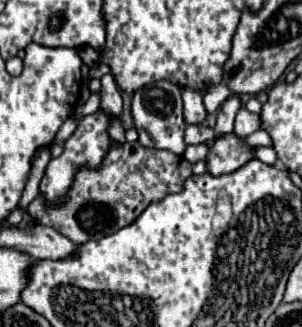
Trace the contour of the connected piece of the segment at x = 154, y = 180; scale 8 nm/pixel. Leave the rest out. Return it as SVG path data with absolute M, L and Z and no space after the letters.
M113 143L113 149L107 153L99 169L81 169L75 175L75 183L65 205L61 205L59 209L49 209L43 205L41 197L37 197L27 207L27 213L41 225L57 229L61 235L69 237L75 243L103 239L105 235L133 223L133 219L137 219L137 215L141 215L141 211L145 211L149 203L157 203L165 195L181 191L181 187L185 187L185 179L193 175L191 167L193 165L185 157L173 155L171 151L147 149L141 147L141 143Z

